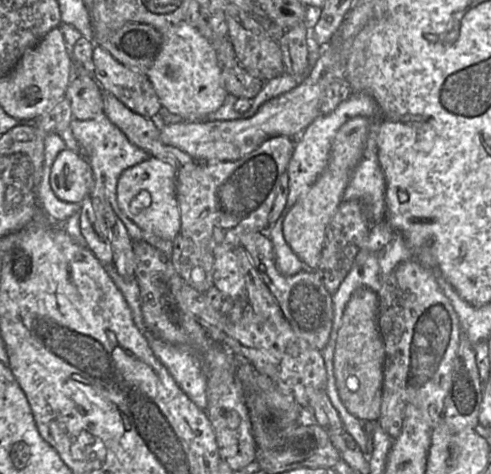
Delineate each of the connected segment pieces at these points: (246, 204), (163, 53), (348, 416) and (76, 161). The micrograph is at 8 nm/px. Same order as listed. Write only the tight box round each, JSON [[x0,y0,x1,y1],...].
[[176,136,297,258],[147,21,229,121],[321,220,413,454],[50,149,93,203]]

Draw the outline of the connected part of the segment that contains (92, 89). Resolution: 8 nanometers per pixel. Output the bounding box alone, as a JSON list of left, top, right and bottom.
[65,75,103,120]

